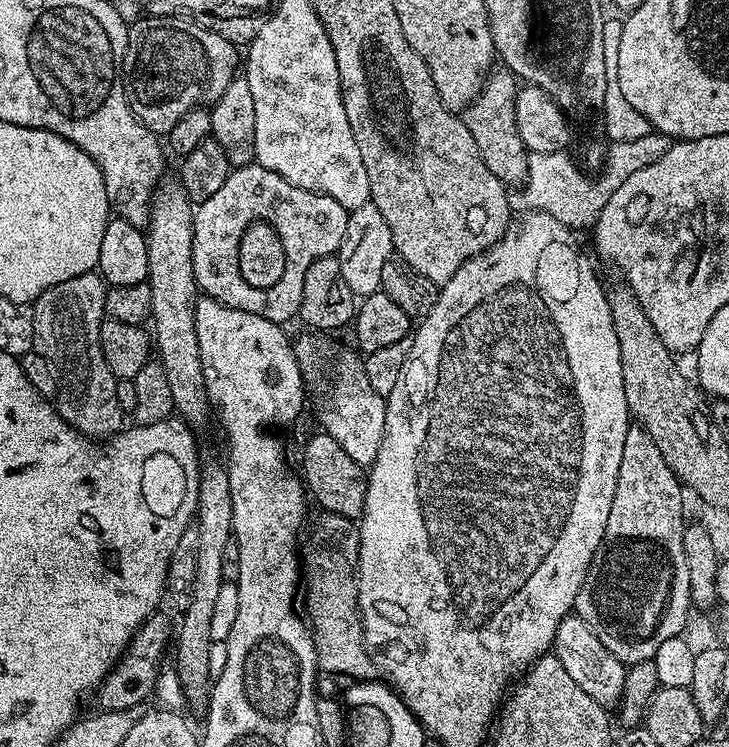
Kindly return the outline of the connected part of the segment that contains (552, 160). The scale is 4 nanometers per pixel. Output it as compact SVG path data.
M655 130L644 138L637 138L630 142L609 143L608 152L606 148L602 156L600 177L597 180L591 180L583 172L585 169L579 163L576 165L568 157L567 151L531 153L528 157L528 177L519 189L520 200L524 203L525 209L550 214L568 228L579 230L588 227L589 229L595 225L602 206L606 206L610 194L614 194L614 190L618 190L618 186L622 186L622 182L626 182L630 174L642 170L642 166L650 166L650 162L658 162L658 158L666 154L669 143L669 137L662 136Z

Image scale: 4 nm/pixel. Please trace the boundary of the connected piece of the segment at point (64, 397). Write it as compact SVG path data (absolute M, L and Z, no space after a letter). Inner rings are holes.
M93 270L78 274L78 278L70 278L67 282L58 282L58 286L50 286L50 290L42 293L30 308L34 322L34 351L46 358L46 362L56 374L56 413L85 438L111 438L126 424L125 413L121 412L118 406L117 379L114 374L110 374L110 366L106 366L106 358L102 358L100 345L100 321L105 319L104 303L108 290L109 285L105 284L104 277L99 271Z

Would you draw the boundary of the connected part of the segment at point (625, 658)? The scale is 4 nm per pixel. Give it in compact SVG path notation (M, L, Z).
M629 427L626 442L622 442L622 466L618 466L618 486L614 490L614 502L610 502L610 518L606 518L604 537L599 550L590 562L588 573L582 582L582 590L578 590L574 609L575 615L583 618L586 626L590 626L590 630L594 630L594 634L598 634L598 642L602 642L602 646L606 646L606 650L610 650L610 654L614 654L614 658L618 658L626 666L637 664L643 660L652 660L662 642L672 636L680 636L684 632L682 631L683 628L688 624L688 608L693 607L693 602L692 591L690 590L690 570L686 570L686 554L682 546L682 534L686 523L684 495L686 495L686 492L680 480L671 472L670 466L666 464L661 451L658 450L653 439L650 438L650 434L642 427Z

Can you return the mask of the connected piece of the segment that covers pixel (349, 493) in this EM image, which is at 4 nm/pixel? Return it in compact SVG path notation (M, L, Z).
M320 430L317 436L312 436L304 444L304 472L302 471L302 483L314 499L320 503L319 507L326 512L334 514L342 514L347 520L359 521L360 515L364 512L366 506L366 486L368 485L368 477L366 475L365 465L354 462L354 458L350 458L350 454L346 454L346 450L342 450L342 446L334 438L330 438L328 433Z

